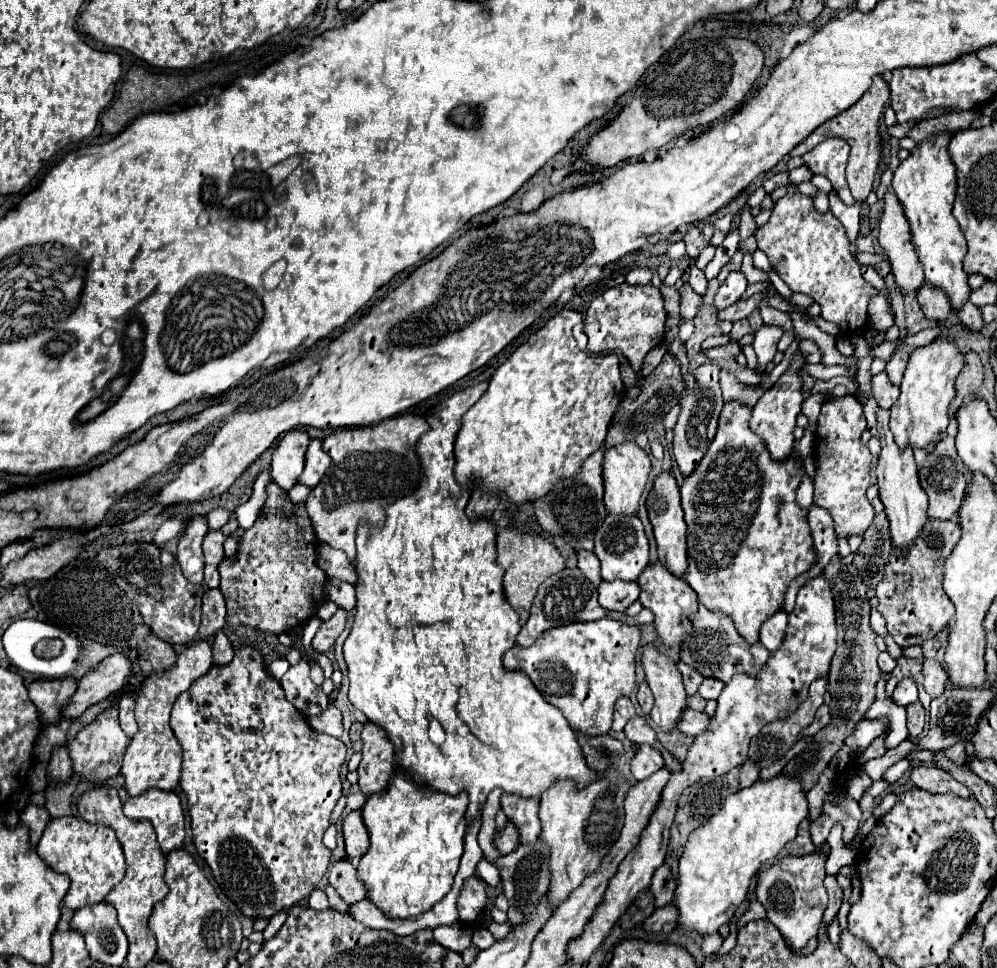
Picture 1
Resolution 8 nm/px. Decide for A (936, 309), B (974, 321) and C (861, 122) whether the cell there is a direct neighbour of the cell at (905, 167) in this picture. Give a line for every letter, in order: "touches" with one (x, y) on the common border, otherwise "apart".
A: touches (943, 290)
B: touches (961, 305)
C: apart

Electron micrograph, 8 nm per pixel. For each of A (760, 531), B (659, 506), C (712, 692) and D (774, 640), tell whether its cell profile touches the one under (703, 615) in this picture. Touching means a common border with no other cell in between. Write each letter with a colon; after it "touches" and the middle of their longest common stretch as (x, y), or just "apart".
A: touches (732, 619)
B: apart
C: touches (715, 678)
D: touches (764, 646)

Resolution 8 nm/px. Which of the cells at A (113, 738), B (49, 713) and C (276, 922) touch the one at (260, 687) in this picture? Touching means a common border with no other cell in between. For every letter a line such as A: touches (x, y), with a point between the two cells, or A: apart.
A: apart
B: apart
C: touches (278, 911)

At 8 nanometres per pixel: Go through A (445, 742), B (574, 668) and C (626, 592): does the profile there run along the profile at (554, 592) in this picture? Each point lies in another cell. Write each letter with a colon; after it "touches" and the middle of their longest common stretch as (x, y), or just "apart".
A: touches (518, 632)
B: touches (558, 626)
C: touches (598, 601)

